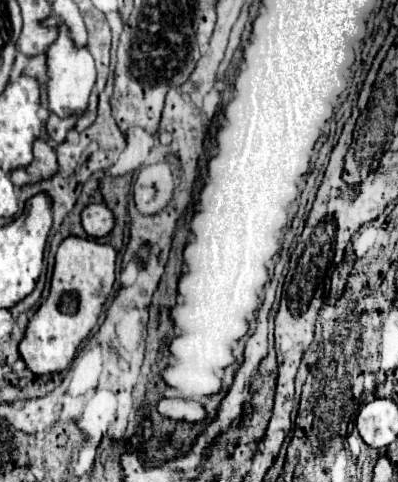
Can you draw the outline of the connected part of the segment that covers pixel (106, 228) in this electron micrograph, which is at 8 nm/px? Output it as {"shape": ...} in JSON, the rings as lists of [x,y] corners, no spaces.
{"shape":[[[90,203],[82,211],[82,227],[90,237],[104,237],[114,227],[114,217],[104,203]]]}

